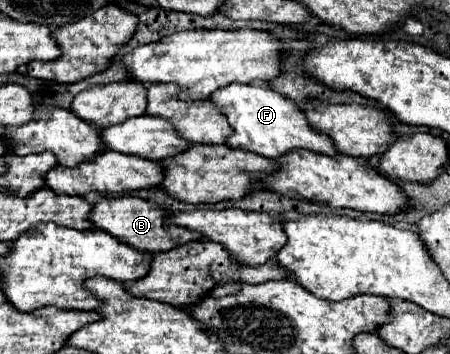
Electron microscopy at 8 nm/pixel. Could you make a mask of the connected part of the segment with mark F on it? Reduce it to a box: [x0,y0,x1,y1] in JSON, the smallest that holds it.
[209,83,335,159]

